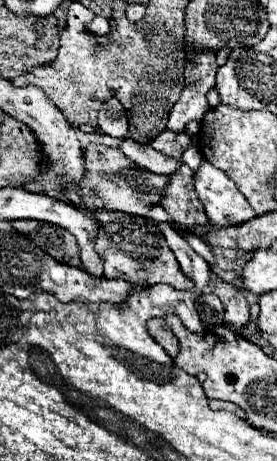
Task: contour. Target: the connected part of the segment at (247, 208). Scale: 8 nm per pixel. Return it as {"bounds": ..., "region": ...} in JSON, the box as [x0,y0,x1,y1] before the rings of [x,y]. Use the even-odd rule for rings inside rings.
{"bounds":[193,159,255,225],"region":[[[201,159],[201,165],[193,175],[193,185],[207,217],[215,225],[235,225],[255,217],[255,211],[237,185],[227,177],[227,173],[207,163],[207,159]]]}

